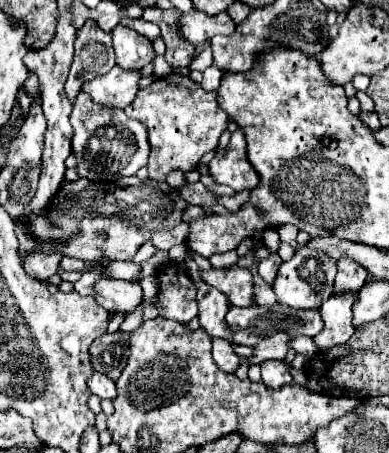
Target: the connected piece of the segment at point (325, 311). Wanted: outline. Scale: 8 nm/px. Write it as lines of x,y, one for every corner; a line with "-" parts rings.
333,293
325,305
321,305
321,317
323,317
323,331
313,337
319,349
329,349
333,345
343,345
349,341
349,337
355,333
353,327
353,301
357,299
357,293
343,295

